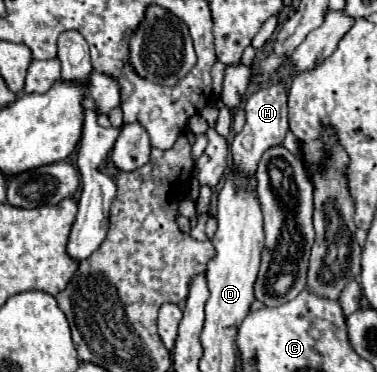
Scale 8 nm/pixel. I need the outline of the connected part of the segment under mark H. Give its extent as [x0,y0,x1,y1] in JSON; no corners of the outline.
[232,81,288,171]

